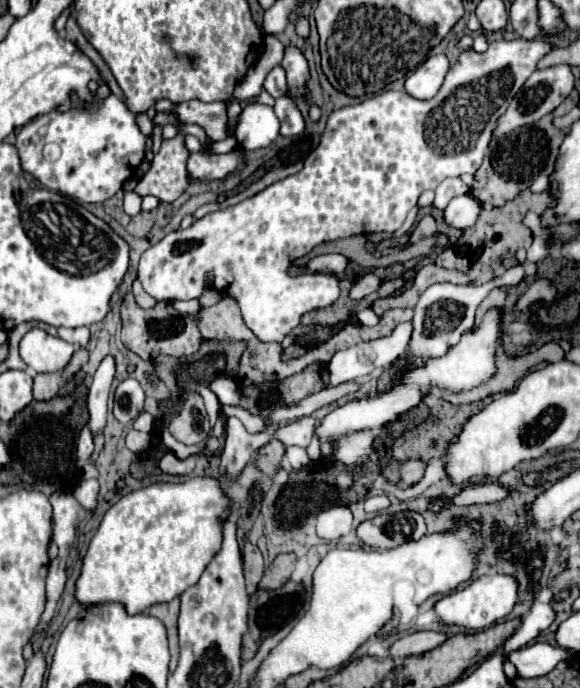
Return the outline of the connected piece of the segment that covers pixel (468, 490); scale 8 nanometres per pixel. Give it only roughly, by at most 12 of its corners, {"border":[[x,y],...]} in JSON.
{"border":[[469,483],[457,505],[493,503],[507,495],[499,483]]}

